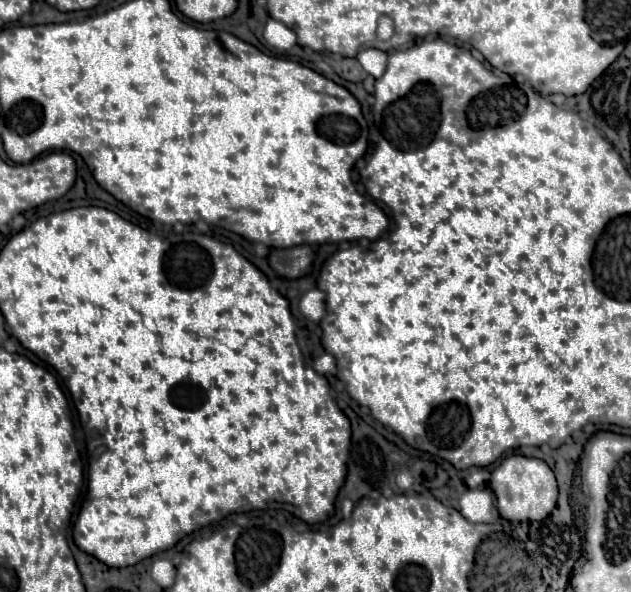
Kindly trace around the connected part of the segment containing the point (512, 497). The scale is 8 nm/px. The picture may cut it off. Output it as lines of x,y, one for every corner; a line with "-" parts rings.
507,456
493,472
489,480
491,490
497,496
497,510
511,522
535,522
551,514
557,504
557,480
553,470
539,458

